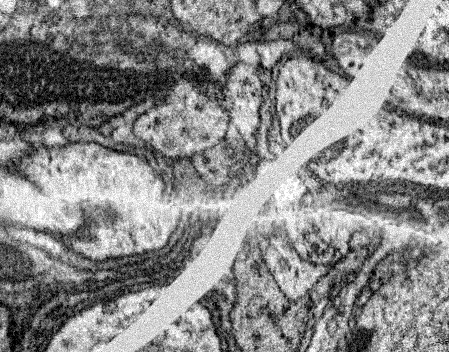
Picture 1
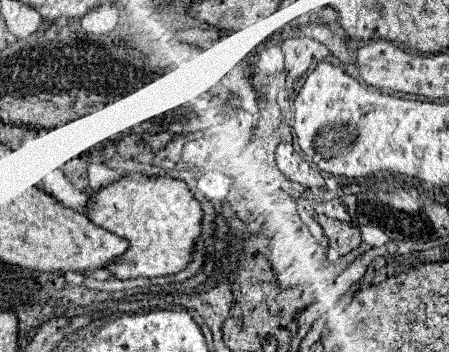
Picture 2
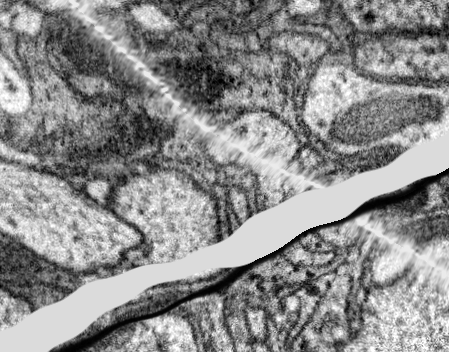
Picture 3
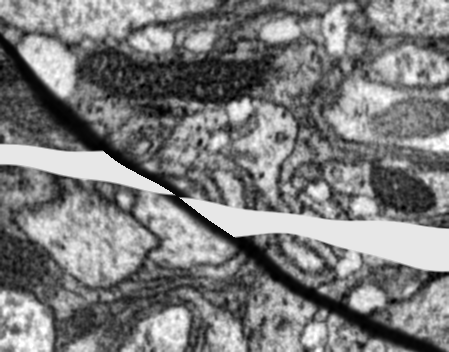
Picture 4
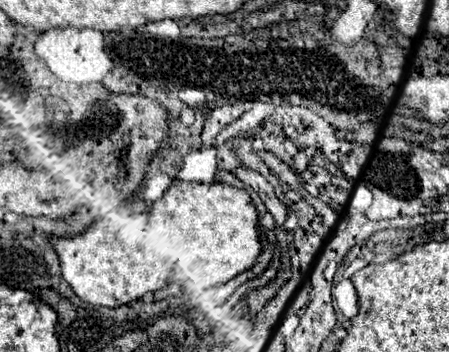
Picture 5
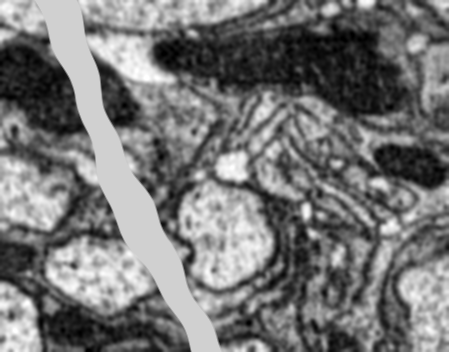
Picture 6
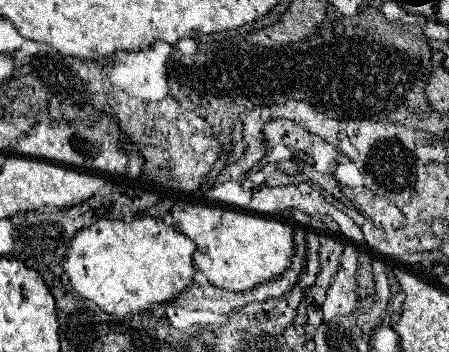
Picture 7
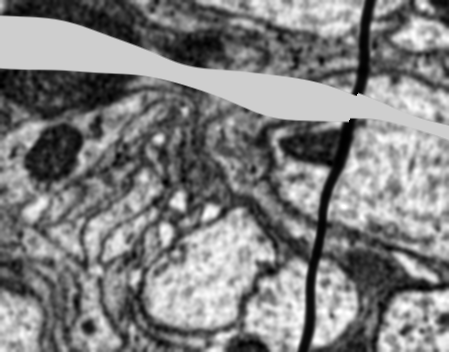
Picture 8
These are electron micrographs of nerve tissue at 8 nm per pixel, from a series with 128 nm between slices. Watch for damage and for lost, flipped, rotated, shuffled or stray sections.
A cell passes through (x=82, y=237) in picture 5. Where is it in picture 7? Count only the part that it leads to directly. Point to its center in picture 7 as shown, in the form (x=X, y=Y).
(x=127, y=269)

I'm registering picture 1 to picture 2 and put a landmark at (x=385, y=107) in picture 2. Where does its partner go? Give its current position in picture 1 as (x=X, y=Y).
(x=401, y=121)

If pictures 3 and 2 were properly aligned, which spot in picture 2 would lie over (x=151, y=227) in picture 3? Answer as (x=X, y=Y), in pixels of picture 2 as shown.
(x=147, y=235)

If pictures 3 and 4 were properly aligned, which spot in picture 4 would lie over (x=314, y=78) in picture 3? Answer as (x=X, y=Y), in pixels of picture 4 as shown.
(x=315, y=75)

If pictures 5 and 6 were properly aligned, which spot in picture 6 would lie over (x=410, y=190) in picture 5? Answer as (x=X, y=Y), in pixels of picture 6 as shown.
(x=440, y=188)

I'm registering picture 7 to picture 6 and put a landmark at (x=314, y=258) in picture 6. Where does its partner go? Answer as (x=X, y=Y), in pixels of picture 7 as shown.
(x=308, y=251)

